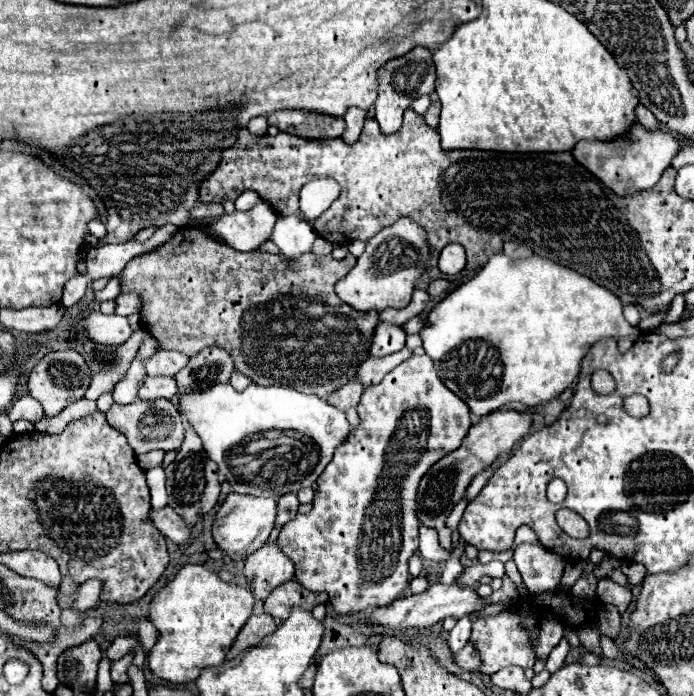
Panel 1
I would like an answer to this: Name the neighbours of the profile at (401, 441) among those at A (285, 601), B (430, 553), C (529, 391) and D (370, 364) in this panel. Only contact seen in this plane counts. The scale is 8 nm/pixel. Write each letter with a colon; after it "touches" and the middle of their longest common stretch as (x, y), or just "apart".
A: touches (312, 591)
B: touches (418, 538)
C: touches (447, 387)
D: touches (387, 373)

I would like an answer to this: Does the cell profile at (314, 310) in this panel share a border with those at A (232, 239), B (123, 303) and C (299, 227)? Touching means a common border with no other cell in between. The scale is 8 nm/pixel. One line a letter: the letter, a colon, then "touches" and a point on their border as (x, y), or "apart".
A: touches (225, 242)
B: touches (137, 295)
C: touches (293, 257)

